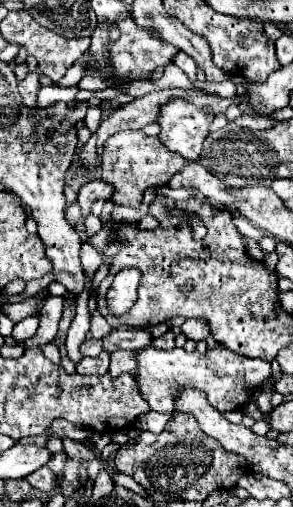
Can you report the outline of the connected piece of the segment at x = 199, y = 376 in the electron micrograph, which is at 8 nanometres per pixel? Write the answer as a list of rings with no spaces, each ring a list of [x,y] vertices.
[[[217,343],[213,349],[207,349],[205,355],[199,355],[197,351],[187,353],[185,349],[179,347],[169,351],[147,347],[139,351],[137,361],[139,367],[135,377],[141,387],[143,399],[147,399],[153,411],[161,411],[161,413],[173,413],[173,385],[193,385],[205,391],[209,403],[217,411],[227,413],[227,411],[243,409],[253,399],[253,393],[271,377],[271,363],[239,355],[221,343]]]

